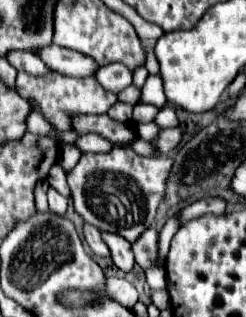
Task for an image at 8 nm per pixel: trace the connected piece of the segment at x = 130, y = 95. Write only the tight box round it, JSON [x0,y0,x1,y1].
[118,84,141,105]

